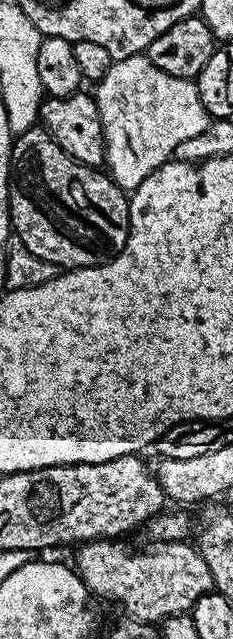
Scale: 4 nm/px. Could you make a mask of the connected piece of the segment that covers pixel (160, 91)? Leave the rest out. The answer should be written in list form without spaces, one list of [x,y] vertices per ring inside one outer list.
[[[144,53],[116,59],[107,76],[103,76],[103,80],[96,83],[95,97],[99,108],[99,120],[103,124],[104,165],[113,183],[126,192],[137,190],[139,184],[143,184],[143,180],[151,176],[151,172],[155,172],[163,163],[173,158],[175,148],[179,148],[183,140],[199,136],[199,132],[206,130],[211,121],[197,91],[196,81],[159,72],[159,68],[155,68],[155,64],[151,64],[151,60]]]

